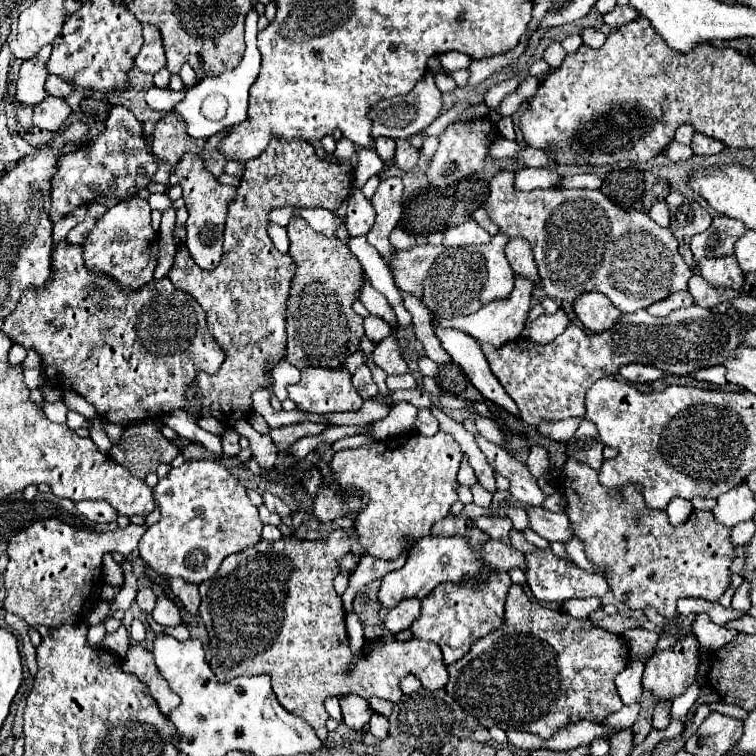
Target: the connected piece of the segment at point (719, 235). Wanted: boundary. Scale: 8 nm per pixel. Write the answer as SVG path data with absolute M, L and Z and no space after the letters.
M727 215L713 217L711 227L691 239L691 251L693 251L695 263L699 263L701 257L733 255L733 245L745 231L747 227L739 219L733 219Z

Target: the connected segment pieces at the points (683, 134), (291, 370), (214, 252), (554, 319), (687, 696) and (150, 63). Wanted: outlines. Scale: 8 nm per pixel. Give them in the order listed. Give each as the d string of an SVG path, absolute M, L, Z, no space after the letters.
M683 125L683 127L679 127L677 133L675 133L675 141L683 143L683 145L691 145L693 135L695 135L695 129L693 129L691 125Z
M281 361L281 363L277 365L277 369L275 369L275 373L273 373L273 379L275 379L275 381L273 381L273 387L267 389L267 391L269 391L271 395L275 395L279 401L285 401L285 399L287 399L287 387L299 383L301 373L299 373L297 367L289 365L287 361Z
M185 153L181 157L181 161L175 165L175 175L179 177L185 207L189 211L187 243L185 245L201 269L215 269L221 259L223 227L225 227L227 207L229 207L231 199L235 197L235 187L219 183L219 179L213 173L205 171L205 161L193 153Z
M559 309L553 315L541 315L533 323L527 323L521 335L543 345L543 343L551 343L551 339L555 339L567 325L569 325L567 313Z
M693 683L683 695L679 695L679 697L675 697L673 699L673 707L671 707L671 719L675 719L675 721L685 721L687 719L687 713L689 713L689 707L695 703L695 699L699 697L699 687Z
M143 25L143 47L135 57L135 67L155 75L161 67L165 67L165 51L161 45L161 33L153 25Z

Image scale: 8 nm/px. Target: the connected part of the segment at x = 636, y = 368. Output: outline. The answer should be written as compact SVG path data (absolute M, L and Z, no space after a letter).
M631 363L631 365L623 365L621 371L619 371L627 381L635 383L635 381L643 381L643 383L651 383L655 379L661 379L665 373L657 367L651 367L651 365L637 365L637 363Z

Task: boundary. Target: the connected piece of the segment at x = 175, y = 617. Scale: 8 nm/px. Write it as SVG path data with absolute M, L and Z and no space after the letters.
M159 597L157 599L157 607L155 611L151 613L153 619L161 625L161 627L179 627L181 625L181 615L179 615L179 609L177 605L167 599L167 597Z

